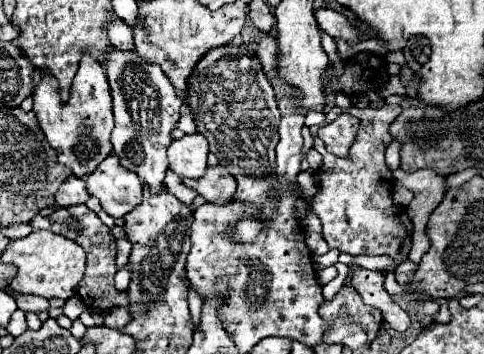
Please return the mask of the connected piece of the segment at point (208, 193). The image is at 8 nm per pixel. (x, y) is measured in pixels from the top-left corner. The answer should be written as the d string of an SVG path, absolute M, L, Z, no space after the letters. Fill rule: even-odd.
M215 166L215 168L207 168L201 180L185 180L185 186L197 190L201 196L207 198L207 202L229 204L233 200L237 182L225 168Z

